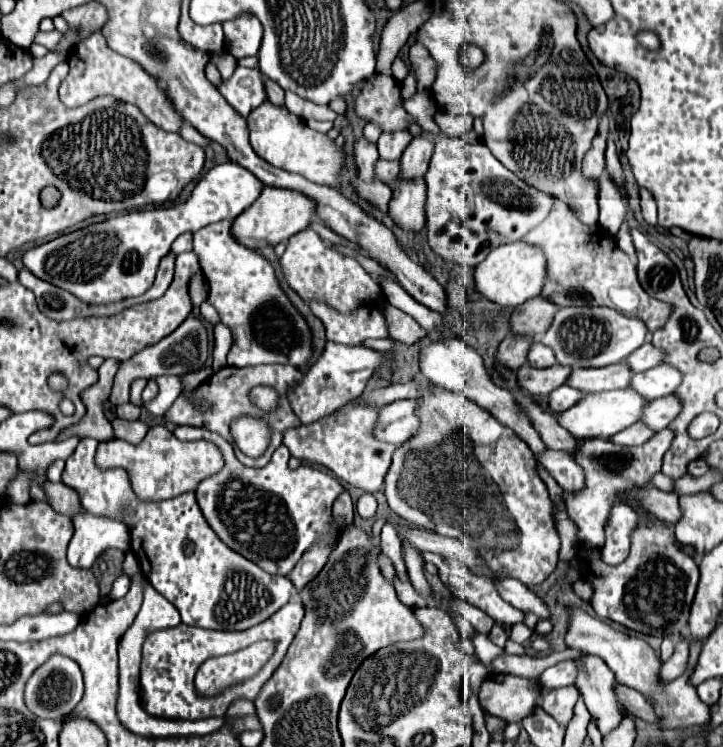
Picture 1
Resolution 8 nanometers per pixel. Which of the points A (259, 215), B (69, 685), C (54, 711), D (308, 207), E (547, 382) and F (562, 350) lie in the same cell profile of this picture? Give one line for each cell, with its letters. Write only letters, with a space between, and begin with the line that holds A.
A D
B C
E
F

